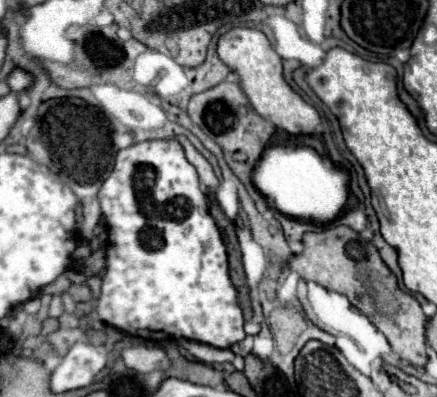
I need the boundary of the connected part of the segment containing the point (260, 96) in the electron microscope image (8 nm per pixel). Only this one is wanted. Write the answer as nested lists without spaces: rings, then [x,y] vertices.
[[[232,28],[218,40],[218,56],[224,64],[230,66],[230,70],[234,70],[240,76],[244,92],[248,94],[254,110],[264,120],[272,122],[276,128],[286,130],[288,134],[314,134],[316,126],[320,124],[320,116],[284,80],[282,58],[276,54],[264,32],[256,28]]]

